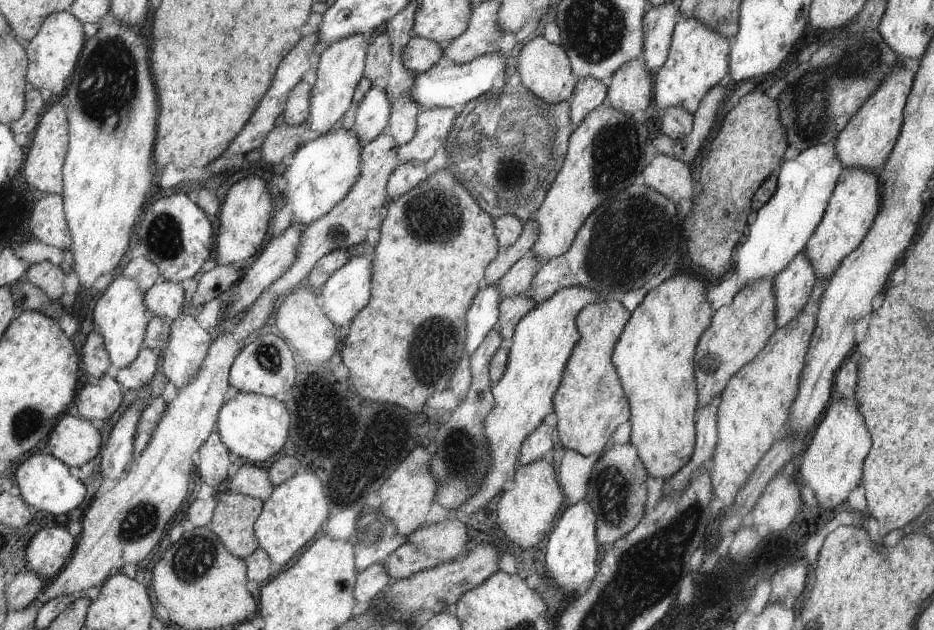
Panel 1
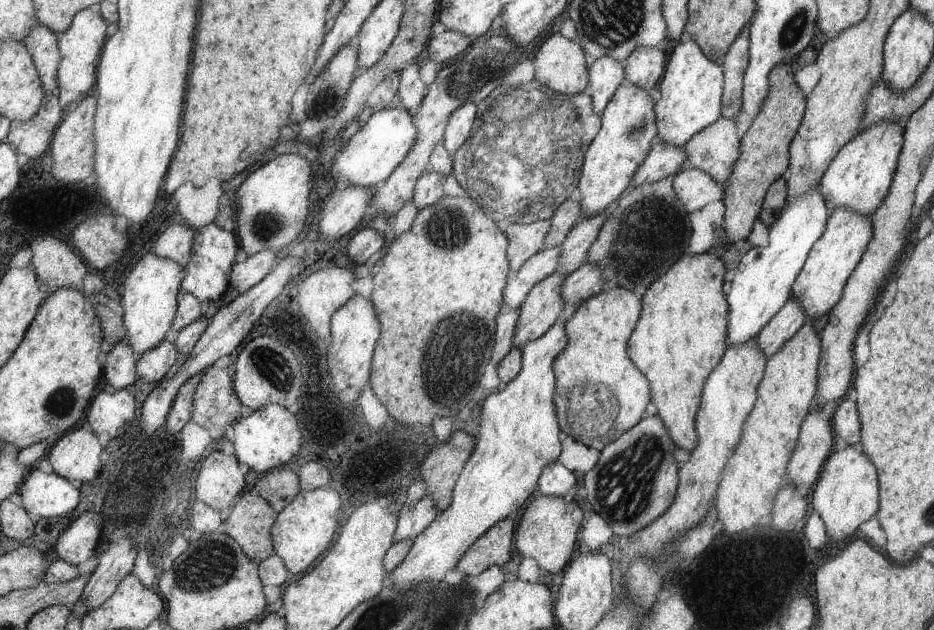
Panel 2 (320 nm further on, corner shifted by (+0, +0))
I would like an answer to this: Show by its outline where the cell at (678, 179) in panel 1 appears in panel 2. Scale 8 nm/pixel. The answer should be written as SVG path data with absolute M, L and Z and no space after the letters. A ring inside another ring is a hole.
M689 166L674 176L672 186L688 213L700 210L715 199L723 197L723 187L706 172Z

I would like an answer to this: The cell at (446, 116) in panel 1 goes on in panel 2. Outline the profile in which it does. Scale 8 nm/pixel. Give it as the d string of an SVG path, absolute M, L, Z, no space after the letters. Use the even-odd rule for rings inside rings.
M467 103L450 116L449 125L445 129L445 137L441 141L441 144L445 147L445 150L454 155L458 148L462 147L462 144L466 143L466 140L470 139L472 130L476 127L478 122L478 104Z

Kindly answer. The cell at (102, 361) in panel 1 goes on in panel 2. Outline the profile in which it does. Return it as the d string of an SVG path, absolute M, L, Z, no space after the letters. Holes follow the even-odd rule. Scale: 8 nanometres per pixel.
M127 339L118 342L106 354L104 383L110 384L116 391L131 389L138 377L136 372L136 354Z

